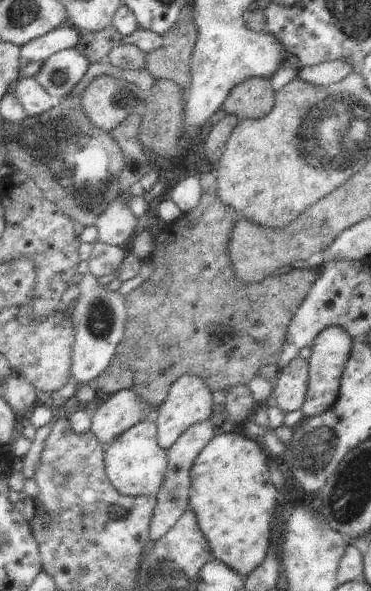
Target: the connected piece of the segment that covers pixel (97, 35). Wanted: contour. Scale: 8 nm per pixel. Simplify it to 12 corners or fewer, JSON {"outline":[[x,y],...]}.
{"outline":[[110,24],[83,33],[75,48],[89,64],[107,59],[123,37]]}

